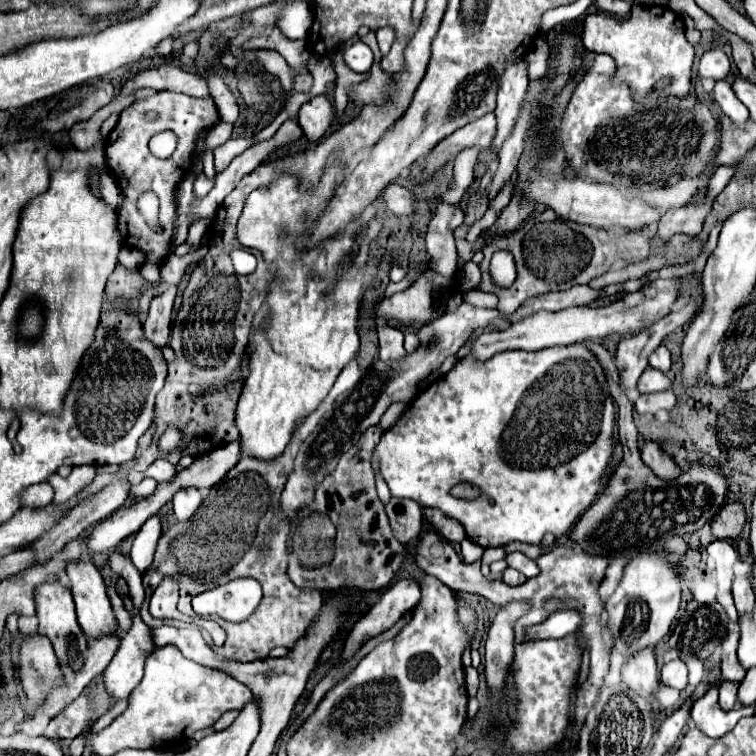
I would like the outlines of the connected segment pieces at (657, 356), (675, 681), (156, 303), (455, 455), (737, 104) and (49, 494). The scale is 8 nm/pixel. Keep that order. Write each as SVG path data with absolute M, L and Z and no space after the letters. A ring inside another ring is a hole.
M659 345L659 349L655 349L655 353L651 353L651 357L649 357L649 365L659 369L659 371L663 371L663 373L667 373L669 367L671 367L671 353L669 353L669 349L665 345Z
M681 659L669 661L661 669L661 683L675 687L675 689L685 689L687 685L687 665Z
M171 285L165 293L153 297L151 307L149 307L149 315L143 323L143 331L145 337L159 345L167 345L169 343L169 329L171 329L171 311L173 311L173 301L177 295L177 285Z
M561 345L561 347L549 347L549 349L533 351L533 353L503 351L499 355L493 355L485 363L473 363L471 357L457 361L457 365L445 377L441 377L439 383L435 381L425 391L421 391L417 395L417 399L407 407L405 415L391 429L387 429L381 435L381 441L375 447L375 455L379 461L379 471L385 479L385 483L389 485L393 497L413 499L421 507L437 507L445 515L455 517L465 527L467 537L473 543L477 543L481 547L501 547L511 541L537 545L537 543L541 543L541 539L547 533L553 533L555 537L567 535L571 531L571 527L575 525L575 521L579 521L579 517L591 507L591 503L599 495L603 473L605 473L605 469L613 457L613 449L615 449L615 439L617 439L617 417L615 415L617 415L617 409L613 407L613 397L609 393L605 371L603 371L599 359L585 345L569 345L569 347ZM465 481L477 485L483 491L483 497L479 497L475 501L453 497L451 489L457 483L465 483Z
M723 79L723 81L717 81L713 91L711 91L711 97L719 103L721 111L731 117L737 125L743 125L747 119L749 119L749 113L747 113L747 107L735 97L735 91L731 89L731 85Z
M37 483L37 485L31 485L27 487L21 495L21 507L31 507L31 509L41 509L41 507L47 507L51 501L53 501L53 489L49 483Z

